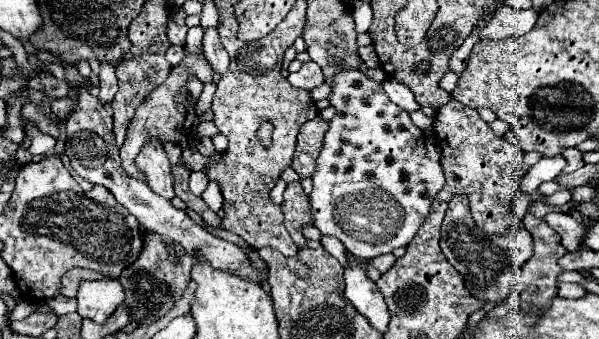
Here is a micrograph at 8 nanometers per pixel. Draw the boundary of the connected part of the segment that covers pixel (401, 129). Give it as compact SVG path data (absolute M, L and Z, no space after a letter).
M340 68L330 88L328 102L336 114L328 122L316 172L312 174L308 214L324 236L338 238L350 254L362 258L388 254L394 248L406 246L416 236L420 224L424 224L432 200L436 200L436 194L444 186L442 166L426 156L422 130L412 124L408 112L390 102L380 82L374 82L356 68Z

